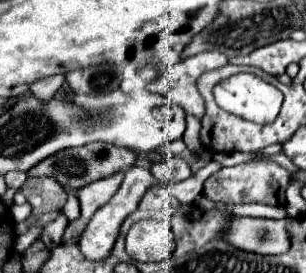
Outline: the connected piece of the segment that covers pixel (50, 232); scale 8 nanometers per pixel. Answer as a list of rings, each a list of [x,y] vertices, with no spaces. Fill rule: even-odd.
[[[60,211],[58,217],[56,217],[50,225],[44,227],[44,231],[42,231],[42,241],[46,243],[48,249],[56,247],[56,245],[62,241],[62,233],[64,233],[66,225],[68,225],[68,219],[66,219],[66,215]]]

